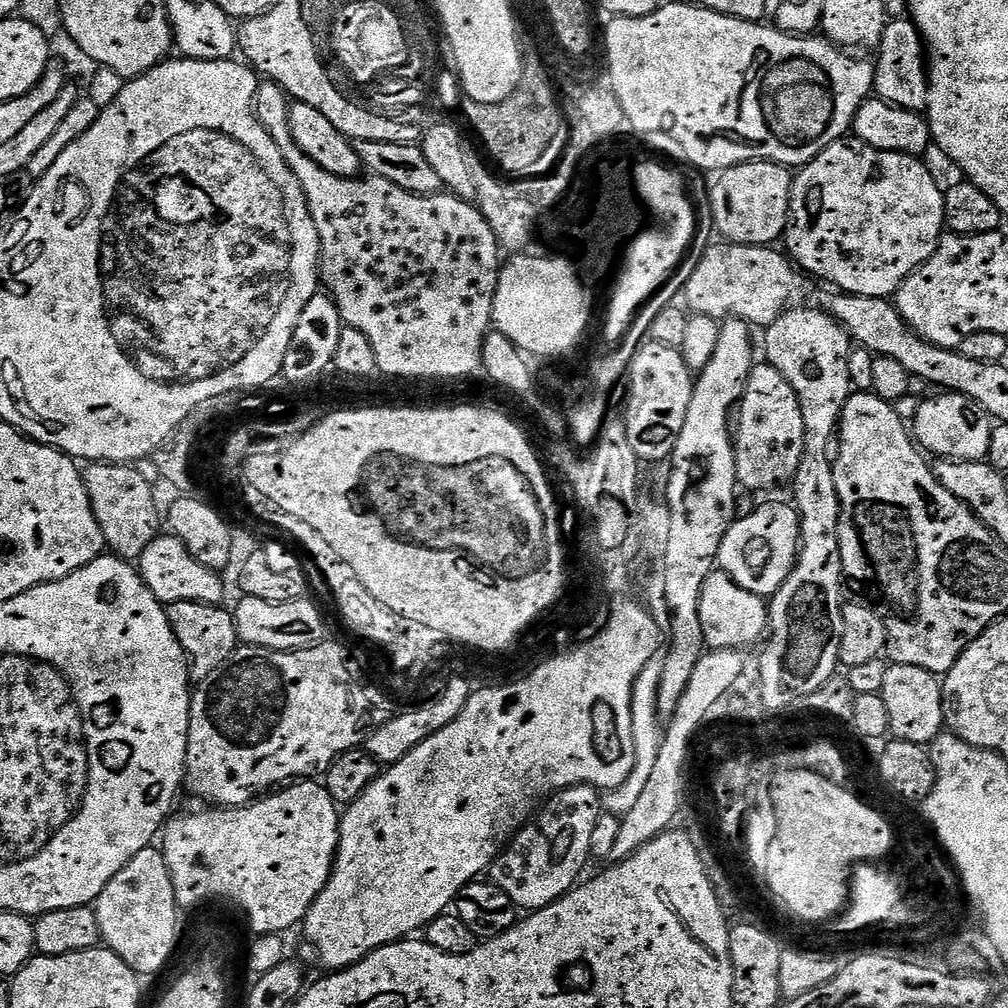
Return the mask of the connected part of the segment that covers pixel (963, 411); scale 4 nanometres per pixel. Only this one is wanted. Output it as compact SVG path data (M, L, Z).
M944 392L936 394L933 400L925 399L916 412L916 428L914 424L914 439L925 453L933 452L933 457L945 460L984 460L990 450L990 440L994 421L978 402L966 398L961 392Z

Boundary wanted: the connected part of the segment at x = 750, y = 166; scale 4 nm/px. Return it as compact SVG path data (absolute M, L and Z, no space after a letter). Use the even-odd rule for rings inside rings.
M755 160L719 173L712 184L708 200L712 203L712 220L729 244L772 246L788 227L788 211L794 176L783 164Z

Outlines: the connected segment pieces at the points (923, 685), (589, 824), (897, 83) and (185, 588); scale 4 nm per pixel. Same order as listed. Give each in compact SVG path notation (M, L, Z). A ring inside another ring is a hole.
M889 663L880 696L886 702L892 727L891 735L895 739L931 746L940 737L940 733L945 731L942 710L944 689L937 673L922 670L922 666Z
M579 784L556 793L496 857L490 869L491 883L506 890L520 910L545 908L562 899L576 887L584 863L589 863L592 855L590 838L594 834L594 822L598 822L601 815L601 793L589 784Z
M889 19L886 30L882 34L882 42L875 57L876 83L874 92L887 104L911 112L927 113L928 110L928 66L926 49L920 32L911 19Z
M157 534L142 550L138 561L138 576L143 580L145 588L152 591L153 601L164 606L174 602L220 604L223 601L224 584L220 581L221 573L202 566L202 562L195 560L190 550L182 546L180 539L171 534Z

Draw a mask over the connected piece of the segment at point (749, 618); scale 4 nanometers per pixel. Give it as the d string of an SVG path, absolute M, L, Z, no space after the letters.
M714 571L702 586L702 602L698 606L702 614L702 634L709 649L735 648L748 650L751 644L759 645L768 631L768 604L765 597L742 590L722 571Z

